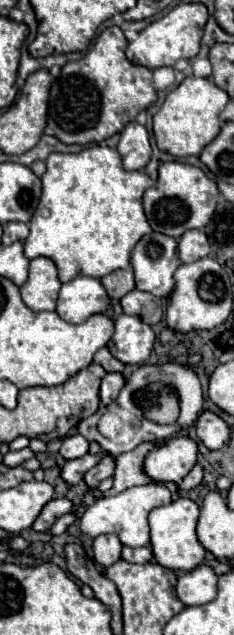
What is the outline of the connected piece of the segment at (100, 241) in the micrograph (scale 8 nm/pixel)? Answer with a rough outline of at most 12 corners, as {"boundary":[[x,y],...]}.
{"boundary":[[53,152],[23,242],[61,282],[127,268],[155,182]]}

